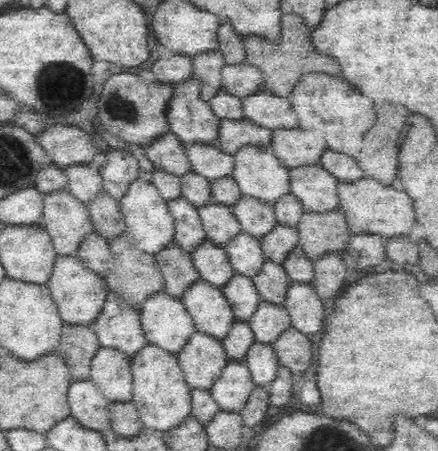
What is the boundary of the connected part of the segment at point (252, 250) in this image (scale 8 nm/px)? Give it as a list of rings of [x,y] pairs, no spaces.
[[[245,232],[233,235],[223,246],[235,274],[251,278],[260,271],[265,260],[259,240]]]

